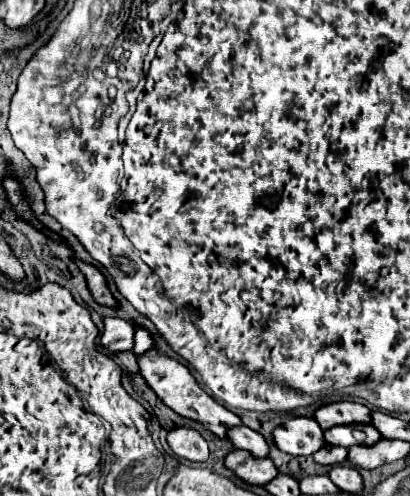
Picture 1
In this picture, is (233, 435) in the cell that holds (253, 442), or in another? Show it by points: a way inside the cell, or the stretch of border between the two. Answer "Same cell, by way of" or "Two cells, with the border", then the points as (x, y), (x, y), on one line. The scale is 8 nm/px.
Same cell, by way of (244, 443)

